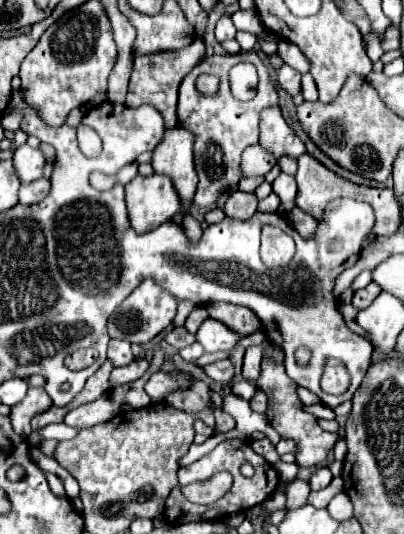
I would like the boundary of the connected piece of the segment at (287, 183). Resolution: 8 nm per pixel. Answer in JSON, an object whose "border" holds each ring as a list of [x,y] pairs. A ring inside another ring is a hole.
{"border":[[[281,173],[275,181],[273,181],[273,193],[279,195],[279,199],[285,203],[289,199],[293,199],[297,195],[297,185],[295,185],[295,179]]]}

